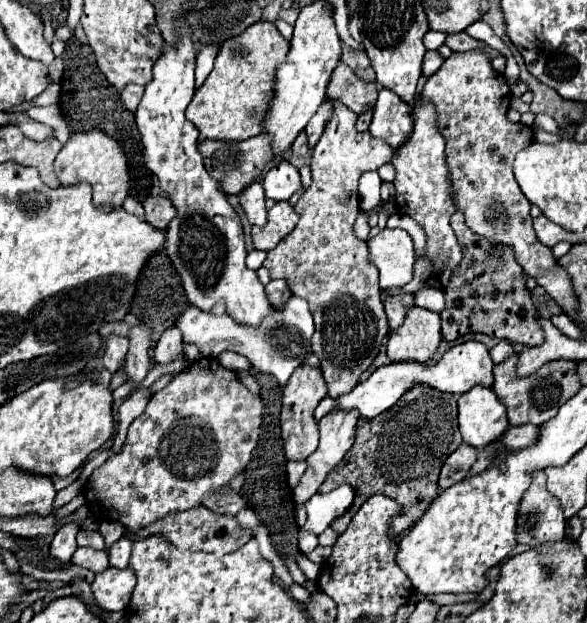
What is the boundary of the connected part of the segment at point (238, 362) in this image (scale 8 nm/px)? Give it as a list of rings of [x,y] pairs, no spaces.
[[[230,351],[222,353],[222,355],[218,357],[218,361],[220,361],[224,367],[232,369],[232,371],[240,371],[240,369],[246,369],[246,371],[248,371],[248,369],[250,369],[250,363],[246,363],[242,355],[236,355],[236,353],[230,353]]]

